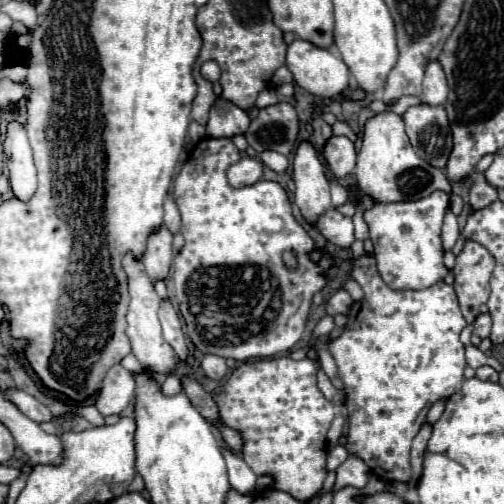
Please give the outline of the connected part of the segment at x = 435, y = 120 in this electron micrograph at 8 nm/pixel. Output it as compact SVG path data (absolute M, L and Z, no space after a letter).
M413 106L403 114L405 132L419 158L435 168L445 168L453 148L447 114L441 106Z

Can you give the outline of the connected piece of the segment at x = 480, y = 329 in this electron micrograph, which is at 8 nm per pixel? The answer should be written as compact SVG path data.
M481 314L475 324L473 324L473 334L477 334L479 338L487 338L491 334L491 316L489 314Z

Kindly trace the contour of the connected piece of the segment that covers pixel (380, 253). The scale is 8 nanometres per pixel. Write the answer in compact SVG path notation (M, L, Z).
M433 192L413 202L375 204L365 210L363 218L369 226L369 236L375 246L375 260L381 278L395 290L423 290L443 280L449 270L443 264L441 224L445 210L449 208L451 194Z

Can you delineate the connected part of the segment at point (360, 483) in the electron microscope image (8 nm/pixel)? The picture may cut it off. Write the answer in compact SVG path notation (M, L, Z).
M349 456L337 470L335 470L337 478L333 484L333 492L345 488L345 486L353 486L356 488L363 488L367 484L367 478L371 474L369 466L359 460L357 456Z

